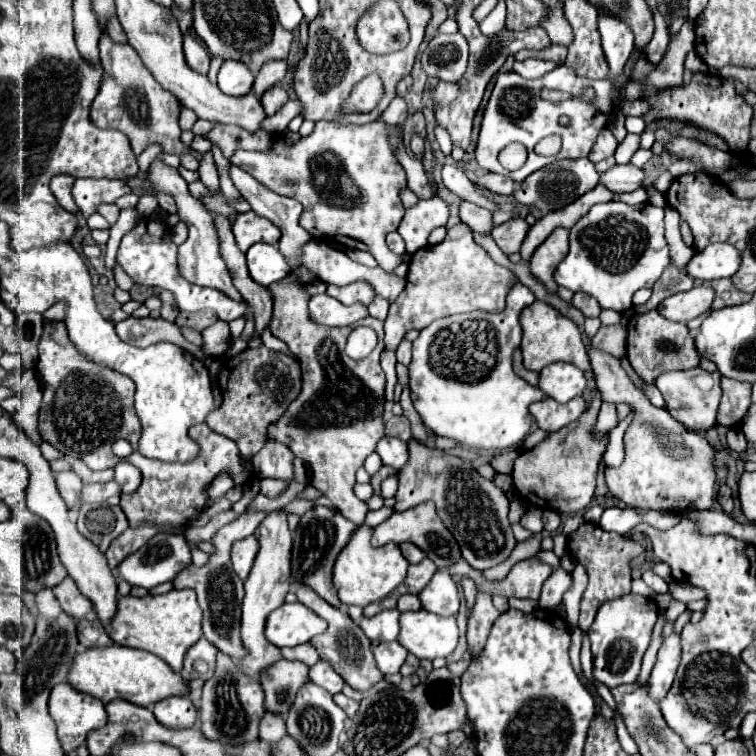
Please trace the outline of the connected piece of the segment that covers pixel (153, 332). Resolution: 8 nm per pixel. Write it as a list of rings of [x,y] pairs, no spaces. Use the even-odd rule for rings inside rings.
[[[129,316],[127,320],[117,322],[115,330],[123,342],[139,346],[139,348],[147,348],[155,342],[173,342],[201,360],[206,367],[213,362],[213,358],[203,354],[201,347],[197,347],[183,338],[177,324],[165,322],[163,318],[151,318],[151,316],[133,318],[133,316]]]

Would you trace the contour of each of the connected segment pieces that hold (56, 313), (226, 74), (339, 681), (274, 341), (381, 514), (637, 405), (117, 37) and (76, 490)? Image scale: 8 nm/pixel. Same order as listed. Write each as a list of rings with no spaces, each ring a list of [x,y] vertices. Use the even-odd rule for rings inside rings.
[[[59,300],[55,306],[51,306],[45,314],[43,314],[43,318],[47,320],[47,322],[59,322],[59,320],[63,320],[63,316],[65,316],[65,300]]]
[[[225,60],[219,76],[217,76],[217,84],[223,92],[231,94],[231,96],[243,96],[251,90],[255,76],[251,74],[251,70],[237,60]]]
[[[319,660],[317,664],[313,664],[313,666],[309,668],[309,678],[311,678],[315,684],[327,688],[331,694],[341,692],[343,686],[345,686],[345,680],[343,680],[343,678],[333,670],[333,666],[327,664],[325,660]]]
[[[265,328],[265,332],[261,334],[261,340],[263,340],[263,344],[265,344],[269,350],[283,352],[283,354],[289,354],[289,356],[293,356],[293,358],[295,358],[295,354],[291,354],[291,352],[289,352],[287,344],[285,344],[285,342],[281,342],[279,338],[275,338],[275,336],[271,334],[271,330],[269,330],[269,328]]]
[[[383,506],[383,508],[379,508],[379,510],[371,510],[369,514],[367,514],[367,518],[365,518],[365,522],[369,524],[369,526],[379,526],[381,522],[385,522],[389,516],[393,514],[393,508],[387,508],[387,506]]]
[[[583,334],[597,388],[607,402],[627,402],[635,412],[631,426],[625,432],[625,460],[619,468],[605,470],[609,492],[627,506],[639,510],[679,510],[679,508],[711,508],[715,500],[715,464],[713,448],[699,432],[689,432],[667,410],[655,408],[641,390],[629,380],[619,360],[591,348],[591,340]]]
[[[111,18],[107,22],[107,32],[109,32],[109,36],[111,36],[113,42],[119,42],[119,44],[127,42],[127,36],[125,36],[125,32],[123,32],[123,28],[121,28],[121,24],[119,24],[117,18]]]
[[[59,472],[55,474],[57,490],[63,496],[69,510],[75,510],[81,502],[81,478],[75,472]]]

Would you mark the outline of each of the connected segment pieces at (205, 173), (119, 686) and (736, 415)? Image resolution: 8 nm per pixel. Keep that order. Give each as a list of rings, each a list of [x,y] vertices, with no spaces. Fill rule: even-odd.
[[[211,152],[203,154],[203,164],[199,166],[199,174],[201,174],[201,182],[209,188],[209,190],[219,190],[219,174],[217,174],[217,168],[213,164],[213,156]]]
[[[117,644],[109,648],[91,648],[85,654],[75,656],[75,664],[71,666],[67,682],[71,682],[71,686],[75,686],[77,690],[99,698],[103,704],[115,698],[123,698],[131,704],[151,708],[159,700],[171,696],[189,696],[187,682],[161,658],[145,650],[131,650]]]
[[[721,378],[721,388],[723,398],[719,404],[717,422],[725,428],[737,428],[751,406],[751,384],[733,378]]]

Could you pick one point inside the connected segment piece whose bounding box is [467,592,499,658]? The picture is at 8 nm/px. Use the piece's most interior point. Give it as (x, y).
(484, 614)

